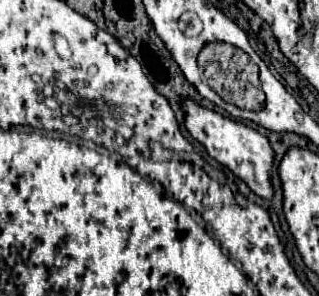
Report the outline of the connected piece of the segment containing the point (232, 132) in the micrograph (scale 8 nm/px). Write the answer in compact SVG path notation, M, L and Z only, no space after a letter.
M182 100L182 104L186 110L186 128L206 148L208 156L218 160L228 170L232 170L242 182L248 184L248 188L256 196L270 200L274 196L274 186L272 186L274 150L270 146L270 140L252 126L246 126L222 114L210 114L208 108L202 108L190 100Z

